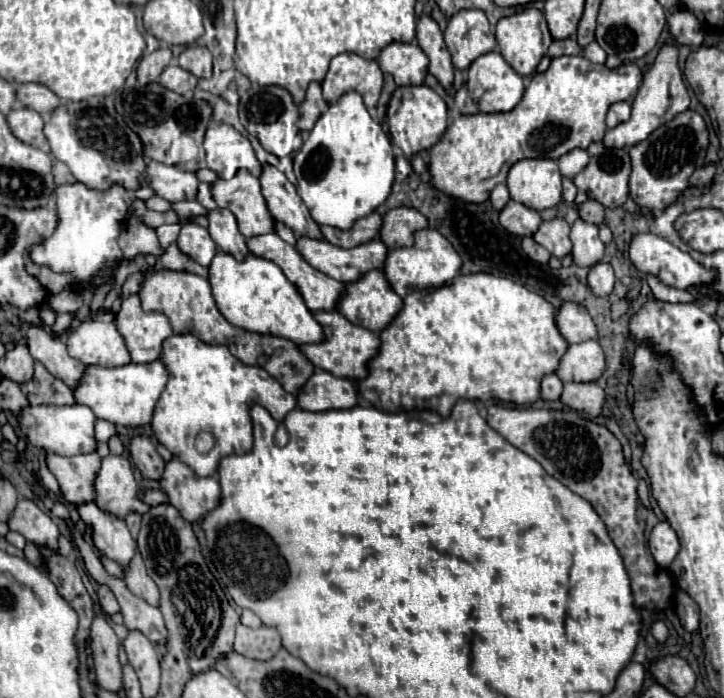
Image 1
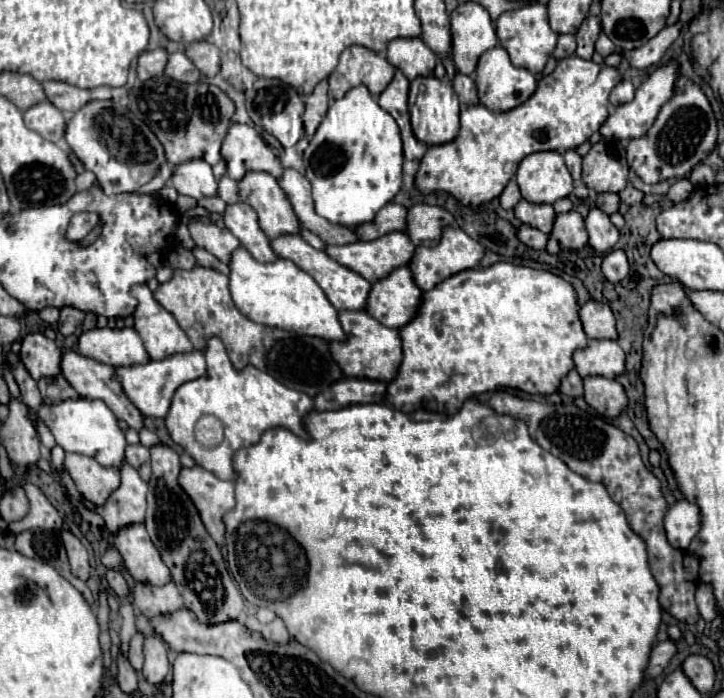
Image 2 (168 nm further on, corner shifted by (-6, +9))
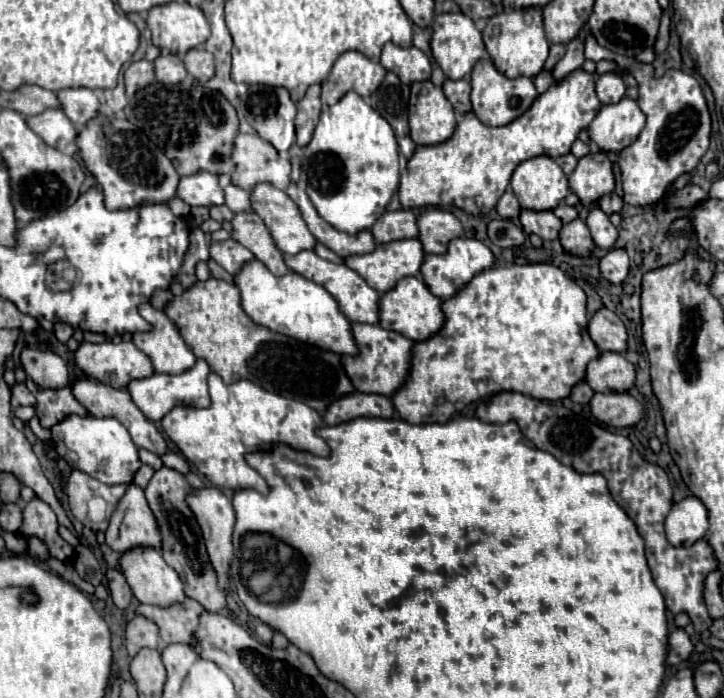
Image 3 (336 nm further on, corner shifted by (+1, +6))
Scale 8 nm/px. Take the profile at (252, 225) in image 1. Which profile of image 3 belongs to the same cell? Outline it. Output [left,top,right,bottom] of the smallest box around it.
[250,184,316,256]

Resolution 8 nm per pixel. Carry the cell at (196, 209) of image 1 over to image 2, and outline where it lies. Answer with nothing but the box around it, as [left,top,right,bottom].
[199,197,227,213]

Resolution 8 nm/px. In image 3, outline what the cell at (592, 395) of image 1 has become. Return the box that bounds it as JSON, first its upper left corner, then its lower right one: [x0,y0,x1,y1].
[590,392,642,428]

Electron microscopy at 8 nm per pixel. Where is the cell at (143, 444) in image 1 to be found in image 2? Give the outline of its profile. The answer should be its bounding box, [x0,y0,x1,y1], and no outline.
[145,445,243,623]

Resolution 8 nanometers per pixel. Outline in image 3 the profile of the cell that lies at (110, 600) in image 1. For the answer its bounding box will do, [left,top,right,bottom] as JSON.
[106,570,132,608]

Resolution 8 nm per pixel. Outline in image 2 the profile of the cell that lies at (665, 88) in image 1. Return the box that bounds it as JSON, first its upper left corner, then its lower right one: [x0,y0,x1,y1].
[599,61,679,139]

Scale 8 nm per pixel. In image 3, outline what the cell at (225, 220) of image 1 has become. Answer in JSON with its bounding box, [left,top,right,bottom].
[230,212,288,276]

